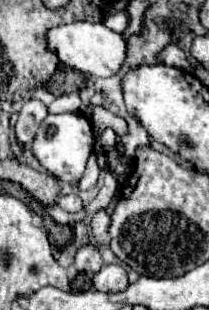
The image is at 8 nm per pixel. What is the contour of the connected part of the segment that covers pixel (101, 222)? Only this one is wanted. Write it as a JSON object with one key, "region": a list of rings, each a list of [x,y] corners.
{"region":[[[99,210],[91,220],[91,234],[95,236],[99,246],[109,246],[107,228],[109,228],[109,214],[105,214],[105,210]]]}

